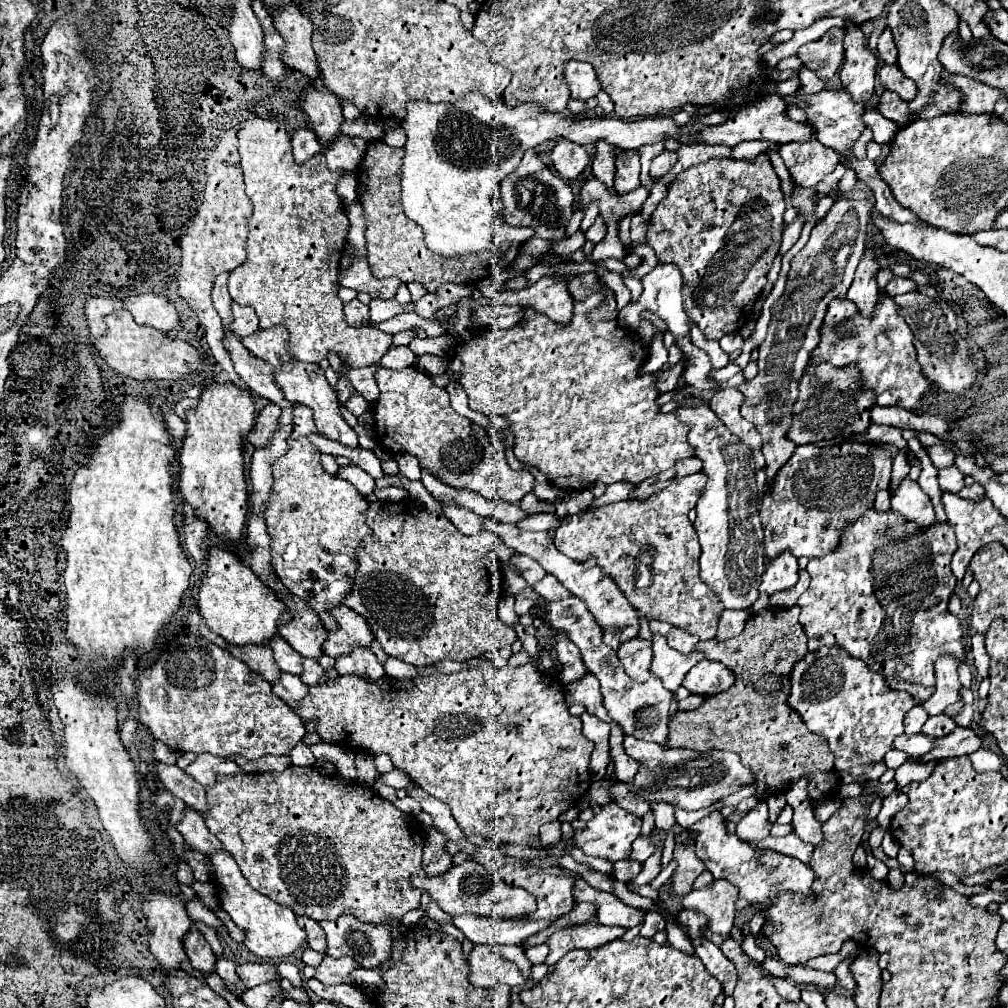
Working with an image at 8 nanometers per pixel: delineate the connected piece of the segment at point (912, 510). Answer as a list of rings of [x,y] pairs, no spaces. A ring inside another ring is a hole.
[[[908,477],[892,495],[892,511],[906,521],[920,525],[920,529],[930,529],[934,525],[934,509],[930,497],[918,487],[916,481],[910,481]]]

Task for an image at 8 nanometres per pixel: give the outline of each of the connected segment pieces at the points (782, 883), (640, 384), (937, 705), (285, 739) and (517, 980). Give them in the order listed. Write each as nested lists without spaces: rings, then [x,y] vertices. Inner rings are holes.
[[[714,811],[692,825],[692,829],[698,831],[696,857],[706,865],[706,869],[714,875],[714,879],[724,877],[730,883],[734,883],[740,889],[738,897],[748,899],[748,903],[756,909],[756,913],[766,913],[770,907],[774,907],[782,891],[798,891],[804,897],[814,897],[814,891],[812,891],[814,871],[808,865],[778,851],[770,851],[770,849],[752,851],[736,835],[728,835],[722,821],[724,819],[718,815],[718,811]]]
[[[594,293],[592,297],[588,297],[584,303],[574,303],[574,319],[570,325],[556,325],[552,319],[548,319],[546,315],[538,313],[536,309],[530,309],[526,307],[526,313],[524,313],[524,319],[514,325],[512,329],[482,329],[476,333],[476,337],[470,341],[470,345],[466,349],[462,349],[458,353],[460,361],[462,361],[462,377],[460,377],[460,385],[464,387],[464,391],[468,393],[468,405],[470,409],[474,411],[480,411],[484,415],[502,415],[506,417],[508,425],[512,427],[514,435],[516,435],[516,457],[524,463],[530,463],[534,467],[538,467],[546,477],[548,481],[552,481],[556,487],[562,487],[562,489],[570,489],[570,491],[578,491],[578,489],[586,489],[592,481],[600,481],[600,483],[616,483],[616,481],[626,481],[626,483],[640,483],[644,481],[646,477],[652,477],[652,475],[658,475],[666,469],[670,469],[678,459],[684,459],[684,457],[692,457],[694,455],[694,449],[688,445],[686,441],[686,435],[688,435],[688,427],[684,423],[680,423],[672,413],[668,415],[662,415],[656,405],[656,397],[660,395],[654,387],[656,387],[656,379],[652,375],[648,377],[638,377],[644,361],[646,361],[646,347],[640,339],[640,335],[636,331],[628,331],[628,329],[622,329],[616,321],[602,321],[598,325],[592,325],[588,321],[588,313],[598,307],[602,303],[602,295],[600,293]]]
[[[942,655],[934,667],[936,667],[936,691],[922,703],[928,715],[940,715],[948,705],[960,701],[960,689],[962,689],[956,675],[958,667],[956,659],[952,659],[950,655]]]
[[[190,629],[164,635],[160,643],[160,657],[156,663],[138,675],[138,719],[152,735],[164,741],[170,749],[180,753],[210,753],[218,757],[242,755],[246,759],[258,759],[268,753],[288,755],[298,741],[306,735],[302,719],[272,693],[272,685],[248,669],[240,659],[232,657],[226,649],[194,635]]]
[[[474,945],[468,955],[468,981],[474,987],[490,989],[496,983],[506,983],[510,987],[524,985],[524,977],[520,975],[518,967],[496,953],[490,945]]]

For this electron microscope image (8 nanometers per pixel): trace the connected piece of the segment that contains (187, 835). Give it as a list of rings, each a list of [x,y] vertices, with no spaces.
[[[186,809],[184,819],[178,823],[178,831],[182,833],[186,845],[206,857],[212,857],[216,851],[222,851],[222,843],[212,835],[204,823],[204,817],[194,809]]]

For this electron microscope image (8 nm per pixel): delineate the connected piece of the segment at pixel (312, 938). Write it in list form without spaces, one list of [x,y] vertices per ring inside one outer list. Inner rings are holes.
[[[298,917],[298,923],[300,923],[300,927],[304,927],[304,931],[308,933],[308,947],[312,947],[312,949],[318,951],[318,953],[324,953],[326,939],[324,939],[322,927],[320,927],[316,921],[308,919],[308,917]]]

